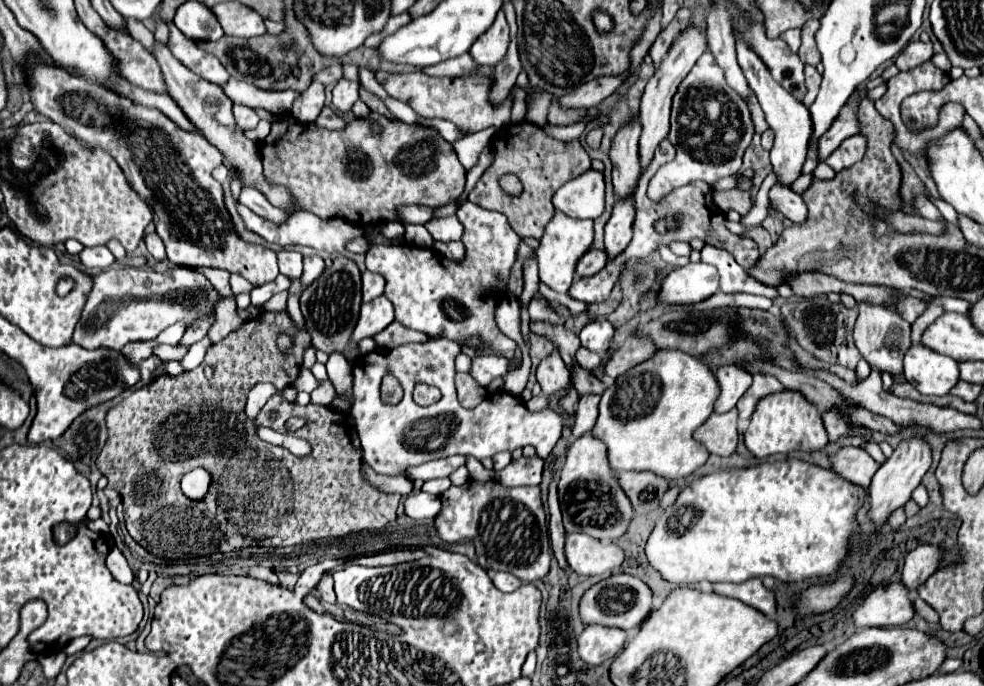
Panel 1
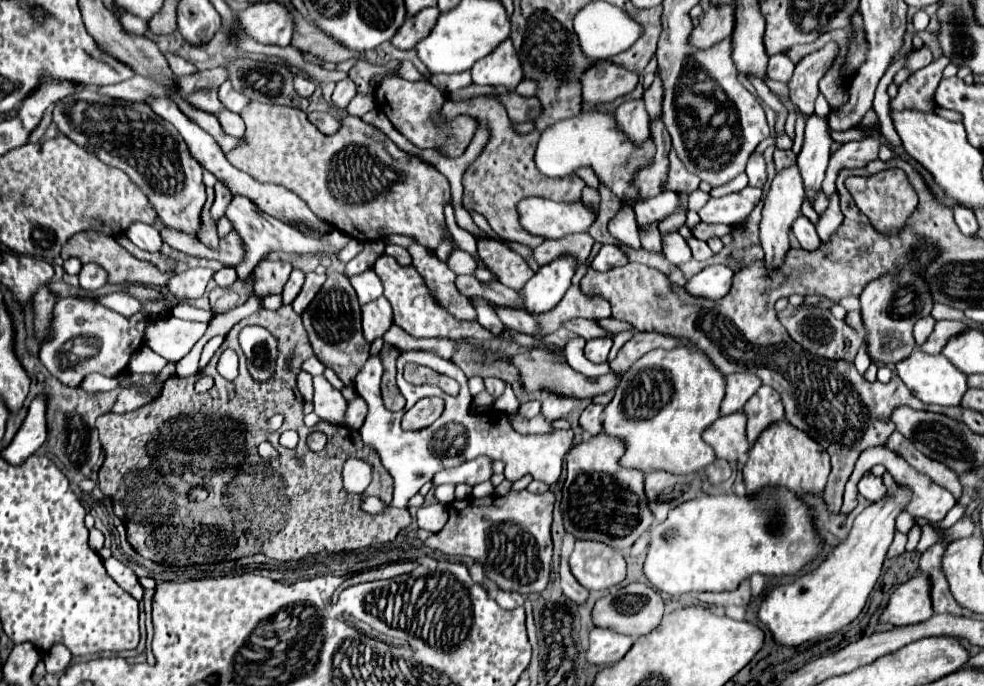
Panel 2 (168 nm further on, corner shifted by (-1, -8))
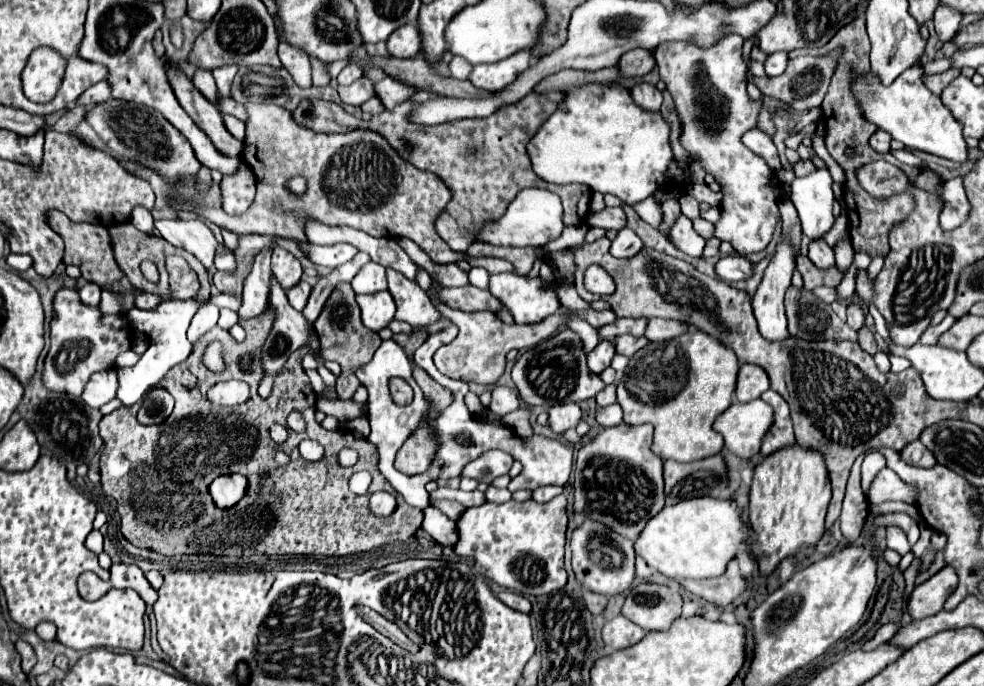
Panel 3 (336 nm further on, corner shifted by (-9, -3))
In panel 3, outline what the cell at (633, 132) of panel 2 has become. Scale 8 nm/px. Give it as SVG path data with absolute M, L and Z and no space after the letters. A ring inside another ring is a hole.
M650 82L634 84L632 98L634 102L638 102L638 106L646 110L660 110L660 104L662 104L662 92L656 88L656 84L650 84Z

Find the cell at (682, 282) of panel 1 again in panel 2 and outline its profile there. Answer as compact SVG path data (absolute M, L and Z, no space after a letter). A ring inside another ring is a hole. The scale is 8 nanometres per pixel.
M722 263L708 265L700 273L696 273L692 279L688 279L684 289L692 297L704 297L704 299L716 301L730 291L732 275L734 273L730 271L728 265L722 265Z

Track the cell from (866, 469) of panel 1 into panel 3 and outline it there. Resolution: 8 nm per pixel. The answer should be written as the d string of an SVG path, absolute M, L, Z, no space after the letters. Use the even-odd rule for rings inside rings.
M890 468L880 470L878 478L874 478L874 486L870 488L870 502L872 504L880 504L884 500L898 500L910 506L916 506L916 490L914 486L906 484L896 472L892 472Z

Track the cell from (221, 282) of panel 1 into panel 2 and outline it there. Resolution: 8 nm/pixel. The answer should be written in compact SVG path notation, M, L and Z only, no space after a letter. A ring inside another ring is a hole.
M82 231L74 237L70 237L70 241L66 243L66 247L62 247L62 257L78 257L82 263L98 263L102 267L106 267L108 275L110 275L110 283L142 283L142 285L150 285L150 287L164 287L176 273L164 273L160 271L154 263L150 261L140 261L134 255L130 255L114 237L98 233L98 231Z

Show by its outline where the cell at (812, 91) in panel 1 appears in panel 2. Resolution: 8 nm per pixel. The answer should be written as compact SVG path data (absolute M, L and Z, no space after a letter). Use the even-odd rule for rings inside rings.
M828 43L820 51L814 51L814 53L806 55L796 65L794 79L790 79L788 87L790 87L792 101L800 107L800 111L804 115L814 113L814 101L818 97L818 81L822 79L822 75L832 65L832 59L834 59L836 53L838 53L838 45Z

